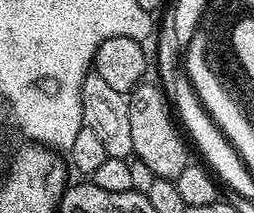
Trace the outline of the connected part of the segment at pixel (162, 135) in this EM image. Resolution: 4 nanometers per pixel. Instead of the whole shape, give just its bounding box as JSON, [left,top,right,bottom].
[128,82,192,181]

